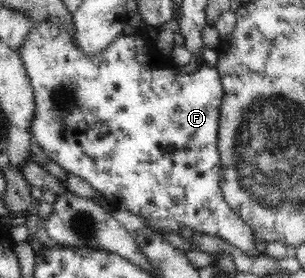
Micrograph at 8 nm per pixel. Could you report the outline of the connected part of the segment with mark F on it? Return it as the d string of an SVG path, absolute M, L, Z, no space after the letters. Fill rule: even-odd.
M50 17L50 20L36 24L26 34L26 38L19 46L18 52L26 72L29 74L29 81L33 86L36 106L32 122L34 142L40 145L49 160L59 164L67 173L78 176L90 184L98 195L105 197L109 201L111 208L126 209L132 214L144 218L146 224L156 233L175 232L180 234L182 228L190 228L193 232L216 235L222 240L228 241L230 245L234 245L234 248L242 250L244 254L256 258L258 249L256 249L255 232L250 228L250 225L246 225L242 217L238 216L238 213L226 202L220 188L222 163L220 163L218 150L218 128L224 89L217 65L208 66L202 64L197 72L181 74L180 69L174 69L174 65L170 62L166 64L166 62L157 61L153 58L154 52L153 47L148 46L140 36L130 38L130 36L122 34L120 38L116 38L98 56L86 57L83 56L82 52L79 52L78 45L75 44L73 37L67 33L65 24L57 20L56 17Z

